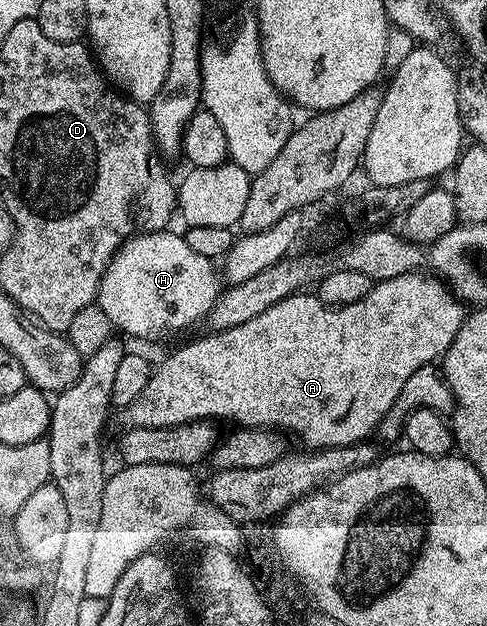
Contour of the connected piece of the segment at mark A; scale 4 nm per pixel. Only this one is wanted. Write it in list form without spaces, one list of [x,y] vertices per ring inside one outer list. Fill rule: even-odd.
[[[423,271],[397,275],[388,281],[372,284],[369,295],[352,305],[327,305],[319,300],[314,292],[304,291],[295,293],[291,297],[281,299],[273,307],[261,311],[257,319],[249,319],[249,323],[241,323],[235,327],[209,331],[197,339],[187,342],[169,354],[159,365],[152,370],[152,375],[138,397],[141,405],[135,405],[135,423],[143,428],[176,427],[193,421],[218,421],[227,419],[235,421],[241,427],[253,429],[274,429],[284,434],[296,433],[304,441],[306,448],[311,451],[320,449],[341,449],[344,445],[356,445],[359,441],[367,441],[370,433],[374,434],[387,416],[387,412],[395,406],[395,400],[401,395],[401,387],[405,387],[405,379],[413,375],[421,367],[438,362],[447,348],[453,343],[457,331],[461,331],[465,316],[464,302],[460,301],[438,277],[428,275]]]

